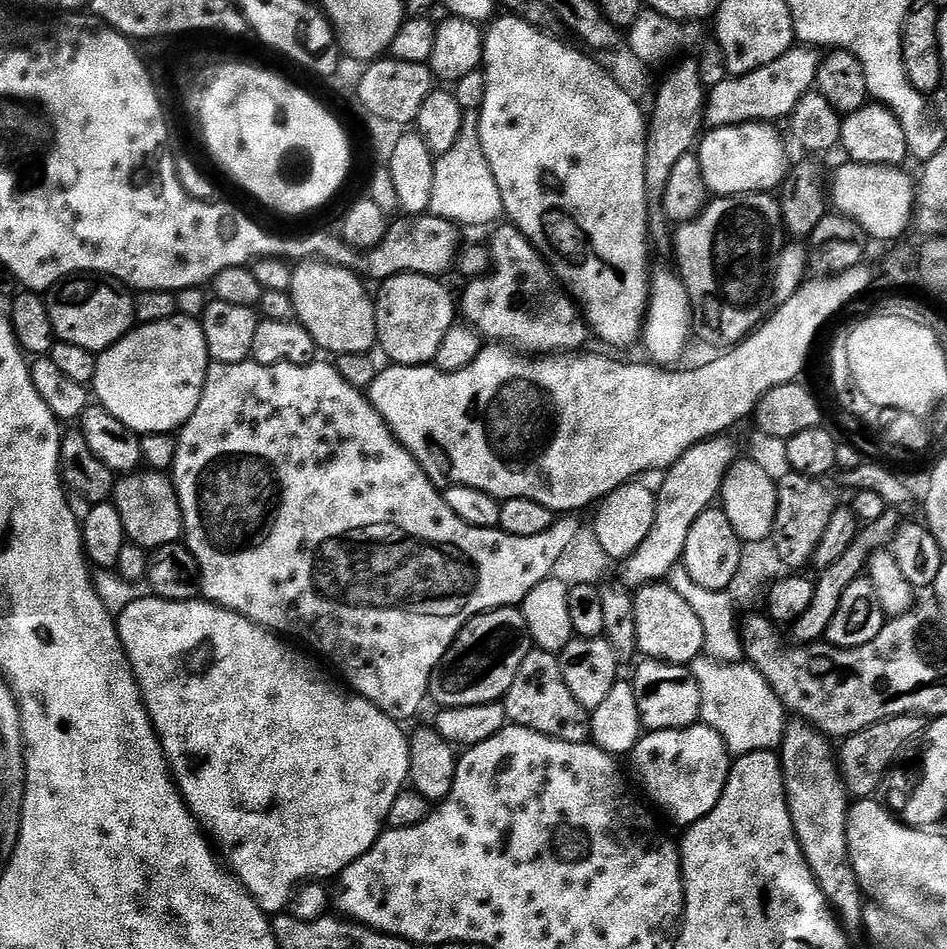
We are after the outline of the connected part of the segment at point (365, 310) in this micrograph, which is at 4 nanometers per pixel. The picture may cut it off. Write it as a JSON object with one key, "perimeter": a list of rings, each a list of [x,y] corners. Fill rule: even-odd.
{"perimeter":[[[300,262],[295,265],[292,273],[291,298],[294,302],[294,310],[299,324],[314,338],[317,349],[324,348],[331,354],[368,354],[377,347],[376,337],[376,305],[373,297],[368,296],[364,284],[352,273],[353,269],[341,266],[335,262]]]}

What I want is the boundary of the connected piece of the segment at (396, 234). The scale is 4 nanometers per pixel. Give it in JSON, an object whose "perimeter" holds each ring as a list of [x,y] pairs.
{"perimeter":[[[431,214],[415,218],[393,219],[388,226],[388,232],[376,248],[367,249],[364,268],[376,279],[383,282],[391,276],[401,276],[403,272],[417,272],[423,276],[443,277],[447,268],[453,267],[456,253],[461,247],[462,239],[457,225]]]}

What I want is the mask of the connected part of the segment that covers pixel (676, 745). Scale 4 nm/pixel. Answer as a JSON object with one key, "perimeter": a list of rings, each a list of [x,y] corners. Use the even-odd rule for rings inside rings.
{"perimeter":[[[703,722],[691,724],[682,730],[662,730],[641,735],[638,746],[630,754],[630,760],[636,763],[636,772],[648,791],[648,796],[676,824],[691,826],[699,822],[722,798],[722,790],[728,781],[728,775],[734,763],[726,742],[710,725]]]}

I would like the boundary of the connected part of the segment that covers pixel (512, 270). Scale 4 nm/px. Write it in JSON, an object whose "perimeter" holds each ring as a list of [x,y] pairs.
{"perimeter":[[[515,226],[507,227],[497,227],[492,236],[490,270],[465,283],[468,285],[464,297],[458,300],[463,319],[485,341],[507,346],[520,354],[572,354],[583,349],[580,347],[590,333],[585,313],[532,241]]]}

